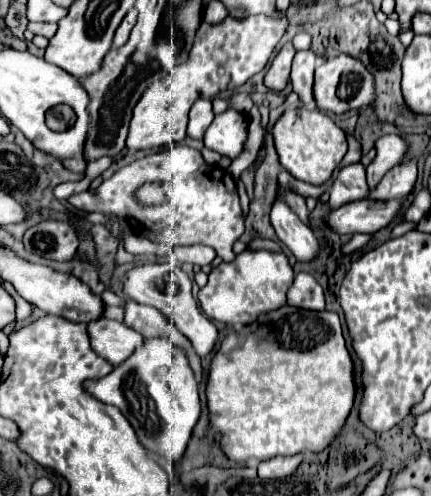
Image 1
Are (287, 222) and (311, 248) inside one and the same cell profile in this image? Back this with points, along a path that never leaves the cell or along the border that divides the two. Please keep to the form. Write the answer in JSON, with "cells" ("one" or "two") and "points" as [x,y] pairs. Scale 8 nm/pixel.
{"cells":"one","points":[[309,248]]}

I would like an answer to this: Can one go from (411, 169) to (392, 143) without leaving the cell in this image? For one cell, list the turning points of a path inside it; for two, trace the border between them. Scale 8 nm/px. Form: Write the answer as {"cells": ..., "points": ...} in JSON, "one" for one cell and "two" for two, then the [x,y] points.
{"cells":"two","points":[[370,193],[377,187],[377,184],[381,182],[387,172],[390,172],[395,166],[399,166],[399,164],[408,162],[408,160]]}

